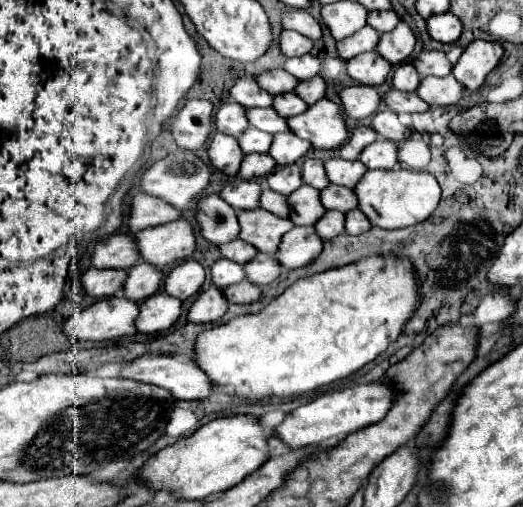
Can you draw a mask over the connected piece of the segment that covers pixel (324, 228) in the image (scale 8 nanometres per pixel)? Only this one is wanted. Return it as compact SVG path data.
M325 211L325 215L315 223L315 229L323 241L333 239L345 231L345 215L337 211Z

